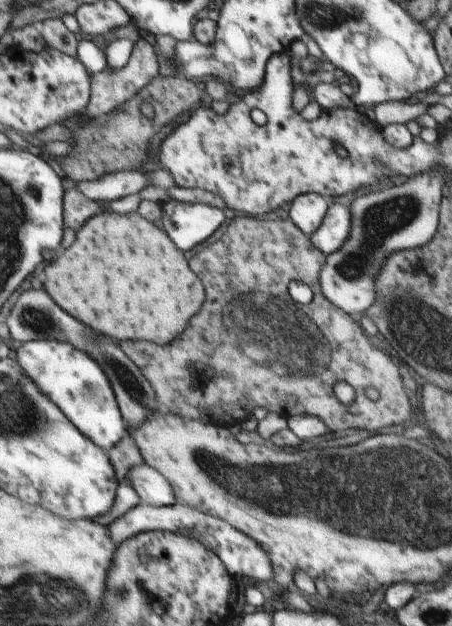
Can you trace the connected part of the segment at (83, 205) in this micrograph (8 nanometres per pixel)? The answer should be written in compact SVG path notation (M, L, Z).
M70 188L65 197L65 220L66 227L80 231L92 217L106 212L106 207L100 203L100 200L93 200L86 197L80 189Z

